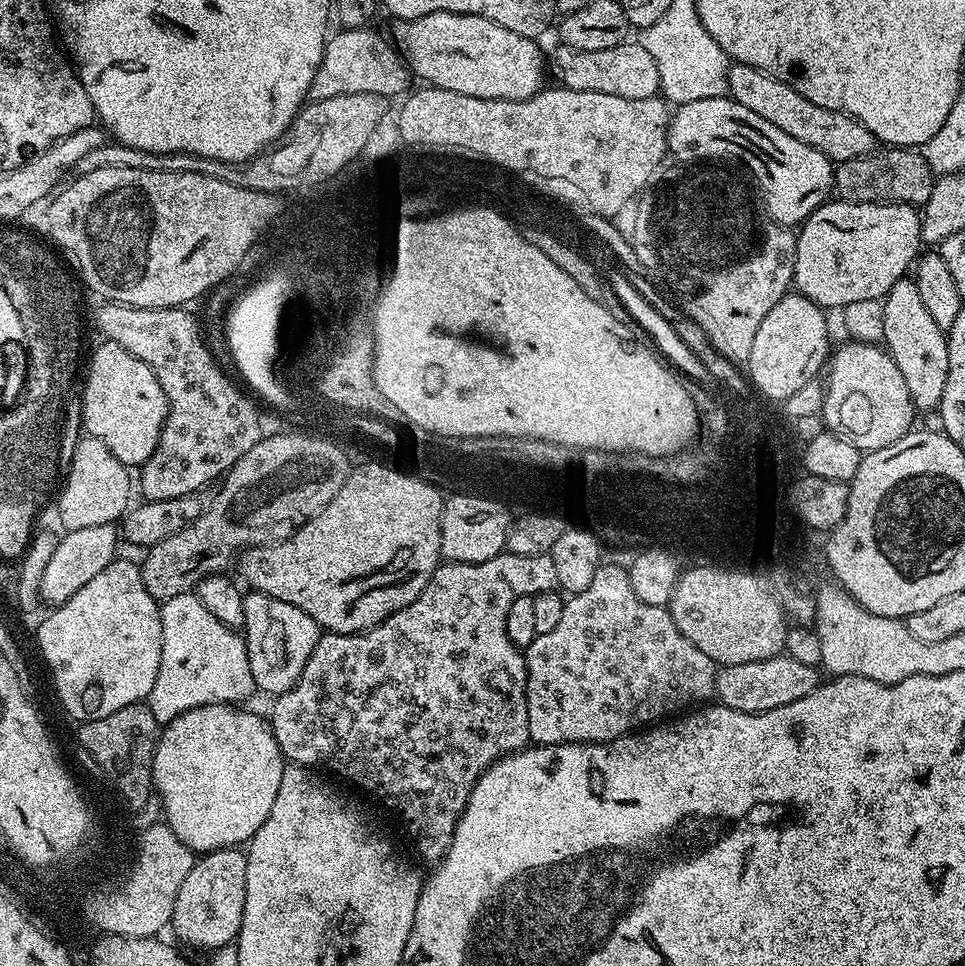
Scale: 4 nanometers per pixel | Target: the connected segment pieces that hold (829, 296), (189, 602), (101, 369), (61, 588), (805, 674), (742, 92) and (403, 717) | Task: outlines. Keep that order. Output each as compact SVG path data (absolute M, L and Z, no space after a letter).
M832 198L819 204L804 220L803 224L799 225L796 232L796 253L794 254L794 274L792 275L795 291L801 296L810 298L825 310L831 310L831 308L843 310L846 306L850 306L850 302L883 301L884 295L890 290L890 286L894 286L894 282L905 279L921 255L920 217L921 213L910 204L851 204L848 200L839 198Z
M192 592L178 594L178 598L170 598L160 604L160 621L162 622L162 662L158 662L158 678L154 678L154 690L150 690L146 701L154 714L157 725L169 724L174 718L186 714L186 710L194 710L207 704L232 704L244 702L251 692L257 691L254 674L250 674L248 651L244 645L244 637L239 631L227 628Z
M105 339L103 343L93 352L91 349L82 380L82 428L87 435L98 438L98 442L118 458L118 462L142 466L158 446L168 413L166 394L162 394L162 386L158 386L158 378L154 378L154 370L150 370L146 362L134 358L130 350L112 340Z
M103 524L102 526L86 526L82 530L73 532L65 531L56 542L54 554L50 556L50 562L46 564L46 570L42 572L42 582L40 583L39 599L48 603L48 606L59 606L64 604L90 578L95 578L97 574L102 574L106 566L110 566L112 561L117 559L116 538L118 540L118 528L116 524Z
M781 654L762 662L723 665L716 674L714 696L730 710L765 712L778 706L790 706L790 702L798 702L798 698L806 698L806 694L810 694L821 683L822 676L816 668L806 666L787 654Z
M733 63L728 70L727 95L746 106L746 110L754 110L754 114L766 118L770 126L778 126L778 130L790 134L790 138L798 138L798 142L806 142L814 146L814 150L822 150L822 154L826 154L833 162L871 156L877 151L876 137L866 130L866 126L862 126L862 122L844 112L826 110L826 106L814 106L810 98L802 98L802 94L798 94L798 90L794 90L787 82L768 75L760 68Z
M505 550L499 556L477 564L441 562L434 570L430 582L426 582L426 590L422 590L422 594L418 594L418 598L410 602L410 606L402 606L402 610L390 614L390 618L386 618L378 626L356 634L324 632L321 635L320 641L314 646L314 654L310 654L306 670L302 670L296 685L271 701L270 723L280 753L284 755L285 761L301 766L321 764L322 767L337 772L342 779L357 784L362 791L381 800L404 823L404 828L408 831L409 838L416 843L422 859L432 860L431 862L443 860L476 779L500 757L510 752L519 752L530 744L524 738L526 696L500 696L500 680L488 680L488 648L484 648L484 624L500 624L500 620L506 620L506 614L510 614L510 606L518 598L533 597L540 592L554 592L559 587L558 569L554 567L551 555L514 554Z

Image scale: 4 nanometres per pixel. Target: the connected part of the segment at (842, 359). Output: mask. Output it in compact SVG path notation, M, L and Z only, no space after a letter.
M847 342L840 349L831 353L826 364L826 389L824 392L824 407L822 415L824 427L827 431L836 432L844 436L854 446L860 448L861 453L867 454L874 450L882 450L882 446L890 446L898 442L898 438L913 431L912 419L918 416L918 409L912 405L910 390L906 390L906 381L894 366L894 358L879 343L862 344Z

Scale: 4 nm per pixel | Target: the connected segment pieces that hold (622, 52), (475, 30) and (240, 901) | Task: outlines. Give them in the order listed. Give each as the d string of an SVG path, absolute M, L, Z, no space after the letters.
M560 42L550 52L550 72L557 76L559 83L570 90L594 90L602 94L614 94L618 98L650 98L660 92L658 66L654 66L654 57L642 50L638 42L625 42L610 46L610 50L574 50L570 45Z
M431 12L422 18L414 18L413 20L393 23L391 39L394 41L395 47L402 50L404 63L408 65L411 75L416 76L425 85L441 88L442 90L454 90L458 94L470 94L470 98L486 98L487 100L525 100L539 92L545 87L544 72L546 76L546 56L540 53L540 48L535 39L531 36L523 36L522 34L514 34L514 30L506 30L506 26L498 26L498 22L490 22L490 18L482 18L474 14L454 14L453 12Z
M237 847L201 855L178 890L170 932L192 948L215 950L231 945L240 934L246 906L246 862L247 855Z

